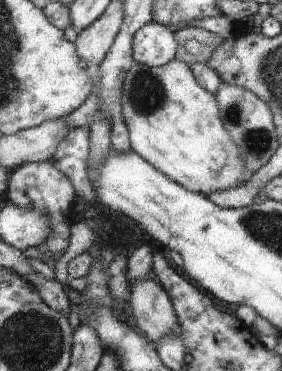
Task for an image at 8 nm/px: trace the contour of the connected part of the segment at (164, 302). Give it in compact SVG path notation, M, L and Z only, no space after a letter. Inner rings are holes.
M154 273L132 284L128 303L133 311L132 323L151 339L152 344L181 332L171 300Z

